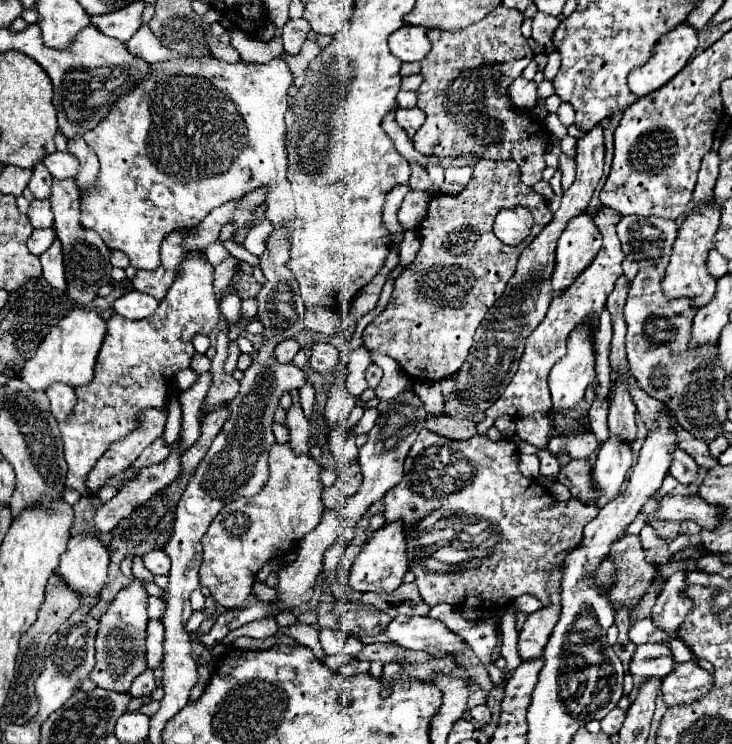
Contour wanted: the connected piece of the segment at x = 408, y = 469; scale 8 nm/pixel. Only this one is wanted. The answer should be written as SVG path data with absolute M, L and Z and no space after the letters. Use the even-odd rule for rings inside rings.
M422 429L420 433L418 433L418 439L414 441L414 445L412 445L412 449L410 449L410 453L408 453L408 457L406 457L406 461L404 461L404 479L402 479L402 483L398 483L398 487L394 487L394 491L388 491L386 493L386 497L384 497L384 507L386 507L386 511L384 511L384 517L386 523L391 523L392 521L396 521L396 519L402 519L404 521L404 535L406 535L406 539L418 539L418 537L422 537L422 533L424 533L424 529L420 529L420 521L422 519L426 519L426 515L430 515L430 511L448 511L448 513L452 513L452 515L456 515L456 519L464 519L464 517L470 517L470 525L472 525L472 517L474 517L474 533L470 531L470 535L468 535L468 531L464 529L464 525L466 523L462 523L462 527L458 527L458 521L456 521L456 531L450 535L450 537L456 537L456 539L472 539L472 543L476 545L476 543L480 543L480 539L484 539L484 553L482 553L482 559L470 559L470 563L466 563L466 565L462 565L462 567L454 567L454 571L450 569L450 571L430 571L424 563L414 563L412 561L412 567L410 567L410 571L414 571L414 575L416 575L416 585L418 585L418 589L420 589L420 595L422 595L422 599L428 603L428 605L436 605L436 603L448 603L448 605L454 605L454 607L478 607L478 609L492 609L492 607L504 607L504 605L508 605L508 603L512 603L516 597L520 597L520 595L534 595L534 597L538 597L542 603L548 603L548 599L546 599L546 571L550 571L550 565L554 565L554 563L558 563L558 559L562 559L562 555L570 549L570 547L574 547L574 545L578 545L580 541L582 541L582 527L598 513L598 509L594 509L594 507L590 507L590 505L584 505L580 499L576 499L576 497L572 497L572 499L568 499L568 501L556 501L550 493L548 493L548 489L544 489L540 483L532 483L532 479L526 479L520 471L518 471L518 449L516 449L516 445L512 443L512 441L508 441L508 439L500 439L500 441L490 441L488 437L484 437L484 435L474 435L472 439L468 439L468 441L454 441L454 439L444 439L444 437L440 437L438 433L432 433L432 431L426 431L426 429Z

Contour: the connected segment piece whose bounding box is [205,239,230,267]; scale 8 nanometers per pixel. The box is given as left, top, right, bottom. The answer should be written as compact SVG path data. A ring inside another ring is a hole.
M219 239L210 244L205 249L205 253L207 260L213 267L216 267L230 256L229 252L225 249Z

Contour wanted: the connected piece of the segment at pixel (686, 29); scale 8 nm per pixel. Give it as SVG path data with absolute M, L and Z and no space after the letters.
M688 23L676 25L672 31L668 31L666 35L660 37L660 41L652 49L652 57L642 67L636 67L636 69L630 71L630 75L628 75L630 91L636 97L644 97L644 95L660 89L662 85L666 85L688 63L688 59L692 57L696 45L698 45L698 33L696 33L696 29L690 27Z

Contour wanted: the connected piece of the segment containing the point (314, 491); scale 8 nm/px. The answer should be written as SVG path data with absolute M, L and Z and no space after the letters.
M274 443L270 449L270 475L264 485L264 489L254 497L240 497L232 503L228 503L210 523L206 535L202 537L202 565L200 565L200 579L202 585L206 585L212 593L212 597L226 609L238 609L248 599L256 573L264 567L264 563L284 557L288 551L292 553L298 549L300 541L306 533L310 533L318 519L322 517L322 505L320 505L320 473L324 465L306 455L296 455L290 443Z

